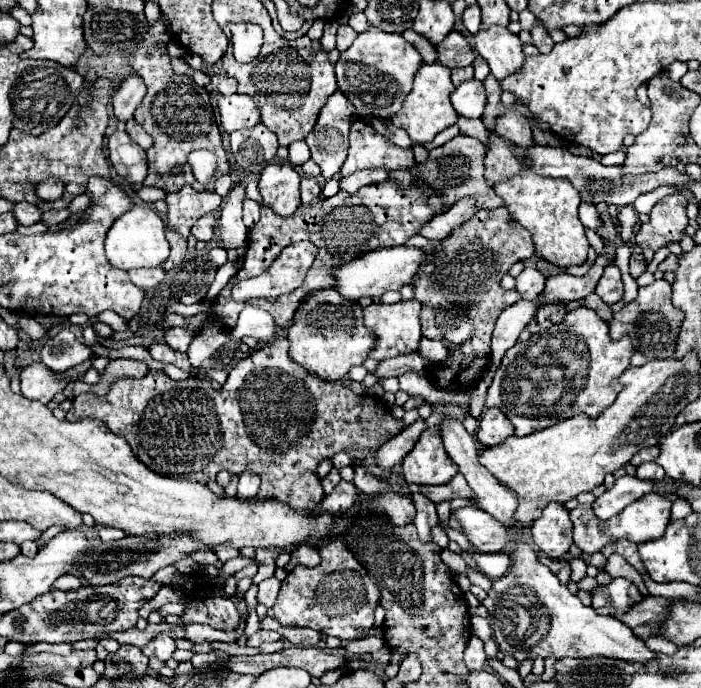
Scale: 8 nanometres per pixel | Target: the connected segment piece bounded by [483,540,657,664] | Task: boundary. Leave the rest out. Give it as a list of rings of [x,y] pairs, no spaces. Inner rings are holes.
[[[515,540],[515,552],[511,554],[511,562],[513,562],[511,570],[507,574],[503,574],[501,578],[493,580],[493,586],[487,592],[487,598],[483,600],[483,606],[489,612],[489,626],[493,628],[493,636],[495,636],[495,642],[499,644],[501,652],[515,654],[515,652],[523,650],[529,656],[539,656],[539,658],[555,656],[555,660],[561,660],[561,658],[615,658],[615,660],[639,662],[639,664],[649,664],[657,656],[621,620],[599,616],[591,606],[583,606],[581,600],[569,592],[567,586],[559,584],[557,576],[551,574],[551,570],[545,564],[539,564],[537,554],[531,544]]]

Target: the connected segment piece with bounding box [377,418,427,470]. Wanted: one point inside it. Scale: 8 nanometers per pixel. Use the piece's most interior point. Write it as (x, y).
(391, 452)

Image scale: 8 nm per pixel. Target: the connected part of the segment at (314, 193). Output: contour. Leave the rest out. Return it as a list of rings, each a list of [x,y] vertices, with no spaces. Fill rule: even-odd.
[[[303,176],[303,180],[301,180],[301,202],[311,204],[319,196],[321,196],[319,182],[315,178],[311,178],[311,176]]]

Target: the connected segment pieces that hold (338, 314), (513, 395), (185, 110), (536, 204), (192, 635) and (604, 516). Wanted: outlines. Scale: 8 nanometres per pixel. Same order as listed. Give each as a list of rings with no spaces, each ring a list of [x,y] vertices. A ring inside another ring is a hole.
[[[333,288],[305,296],[287,330],[287,338],[291,342],[289,356],[305,370],[315,372],[319,378],[329,382],[345,378],[349,368],[361,364],[375,344],[373,334],[363,326],[363,310],[359,302],[343,298]]]
[[[577,308],[569,312],[561,324],[533,334],[527,342],[517,342],[513,348],[507,350],[499,366],[499,374],[495,374],[493,384],[487,392],[485,410],[491,406],[499,408],[515,424],[515,436],[533,434],[577,414],[597,418],[607,406],[613,404],[613,400],[621,392],[623,386],[619,384],[619,376],[629,368],[633,352],[635,348],[627,336],[623,336],[621,340],[611,340],[609,326],[603,318],[599,318],[591,308]]]
[[[161,14],[159,20],[149,26],[147,36],[151,36],[151,40],[155,42],[155,48],[145,54],[139,52],[139,54],[129,56],[129,64],[147,84],[147,94],[145,94],[143,102],[139,104],[139,108],[135,110],[135,122],[141,124],[145,128],[145,132],[153,138],[153,146],[147,150],[149,174],[143,184],[161,188],[165,192],[179,192],[185,184],[191,184],[199,192],[213,190],[213,182],[219,176],[229,174],[229,162],[227,162],[227,154],[221,144],[221,134],[219,134],[219,128],[215,122],[215,112],[211,106],[209,92],[205,88],[197,86],[187,74],[177,74],[171,68],[171,58],[165,54],[165,44],[169,42],[169,36],[171,36],[167,16]],[[199,148],[211,150],[217,156],[217,172],[213,174],[213,178],[207,184],[199,184],[187,164],[189,152],[199,150]],[[177,164],[185,166],[183,174],[171,174],[171,168]]]
[[[521,170],[509,180],[497,182],[493,190],[497,192],[497,196],[505,200],[505,208],[509,210],[511,222],[521,224],[531,234],[531,240],[535,244],[535,254],[539,258],[561,268],[583,264],[587,260],[589,242],[585,236],[585,228],[577,216],[577,206],[581,202],[581,196],[573,188],[573,184],[569,184],[569,180],[545,178],[533,174],[531,170]]]
[[[189,624],[185,626],[185,640],[191,640],[193,644],[201,642],[233,642],[235,632],[223,632],[215,630],[207,624]]]
[[[621,476],[617,478],[617,484],[613,488],[609,488],[605,494],[601,494],[593,502],[593,512],[599,520],[609,520],[611,516],[619,514],[631,502],[653,492],[653,488],[655,488],[653,482],[645,482],[635,476]]]

